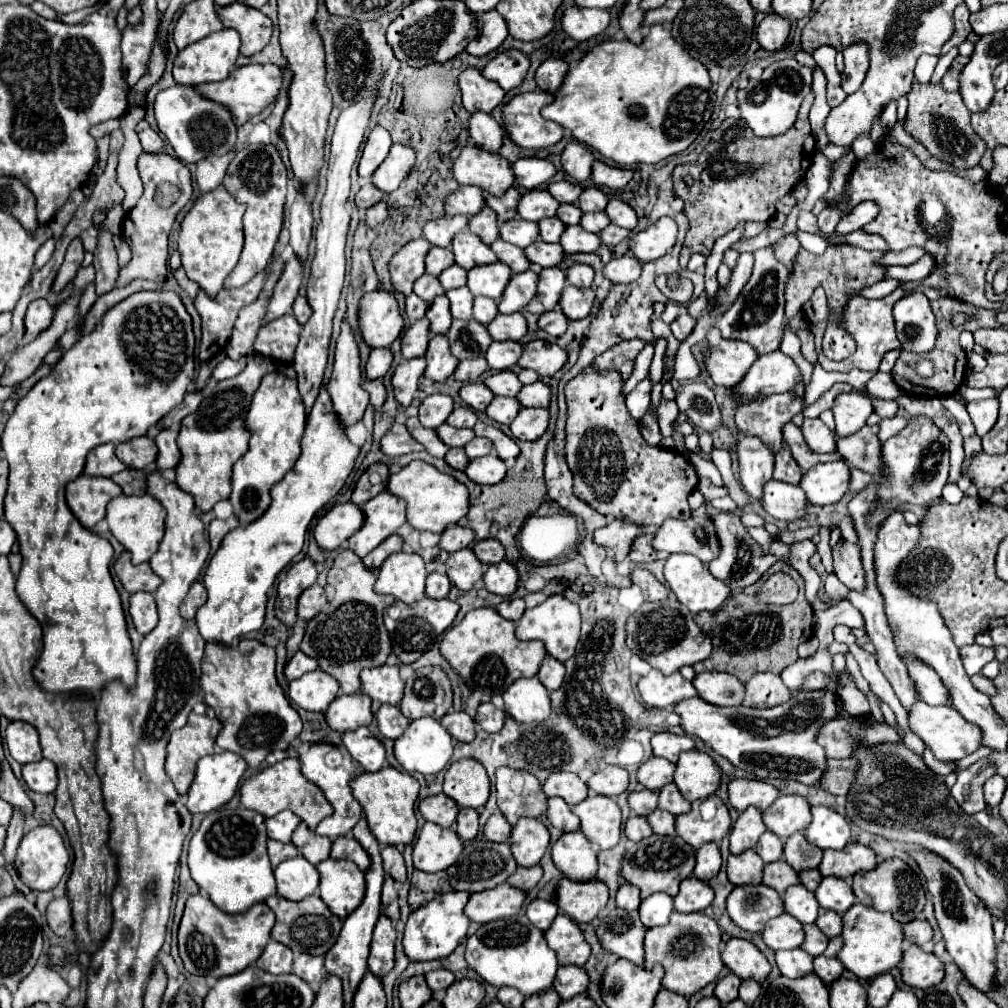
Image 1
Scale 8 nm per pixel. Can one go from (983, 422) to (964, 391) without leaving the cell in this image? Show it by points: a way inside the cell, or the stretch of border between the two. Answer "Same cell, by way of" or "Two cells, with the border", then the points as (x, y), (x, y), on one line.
Two cells, with the border (965, 403), (998, 397)

